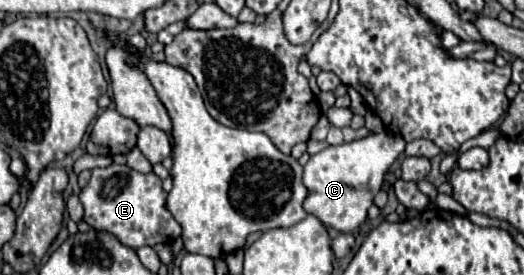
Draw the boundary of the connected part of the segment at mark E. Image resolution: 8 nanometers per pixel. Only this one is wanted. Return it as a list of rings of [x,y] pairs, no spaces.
[[[111,164],[107,168],[93,168],[87,188],[79,194],[85,208],[85,222],[93,230],[113,234],[121,244],[137,250],[141,246],[153,246],[159,242],[171,244],[179,234],[181,226],[167,210],[167,192],[161,188],[161,180],[149,172],[141,174],[129,166]]]

